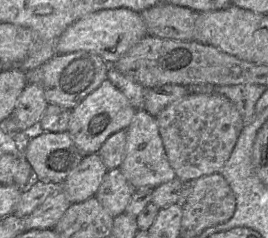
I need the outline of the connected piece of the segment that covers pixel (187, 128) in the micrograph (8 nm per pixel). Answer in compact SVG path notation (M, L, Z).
M188 94L163 109L156 119L169 163L183 182L221 173L244 128L238 109L222 95Z

